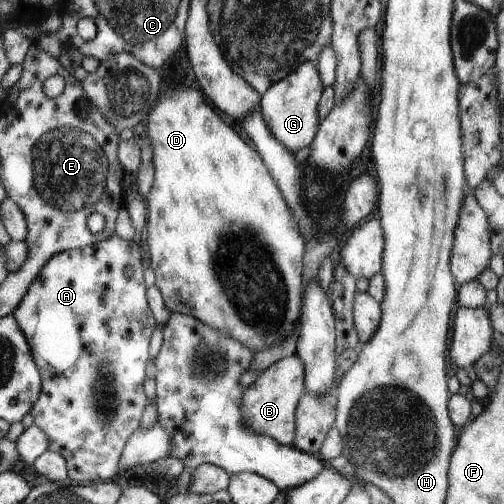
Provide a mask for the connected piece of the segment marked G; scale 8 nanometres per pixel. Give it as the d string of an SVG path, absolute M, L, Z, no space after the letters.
M306 61L262 93L261 113L268 128L293 153L305 146L311 146L322 126L321 118L318 117L318 102L323 90L323 81L316 63Z

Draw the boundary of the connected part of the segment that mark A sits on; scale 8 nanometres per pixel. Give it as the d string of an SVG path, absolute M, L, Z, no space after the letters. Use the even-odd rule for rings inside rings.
M118 234L110 235L106 240L101 240L96 244L89 244L86 248L68 249L59 252L48 259L46 266L42 268L34 282L28 287L27 294L20 299L19 306L15 308L13 315L19 322L20 328L28 332L27 340L32 340L32 352L36 352L36 360L40 360L40 368L44 368L44 396L39 396L39 400L29 412L34 419L33 424L41 428L48 437L51 451L60 453L60 456L67 460L69 478L82 484L82 482L108 481L119 469L119 462L122 460L122 448L127 444L130 436L138 430L140 426L140 416L146 408L146 402L150 402L144 394L144 378L146 378L146 362L148 362L148 344L150 336L154 330L154 316L148 308L146 300L146 282L144 282L144 266L142 266L142 254L140 245L134 240L122 239ZM130 265L134 274L132 278L124 276L125 266Z

